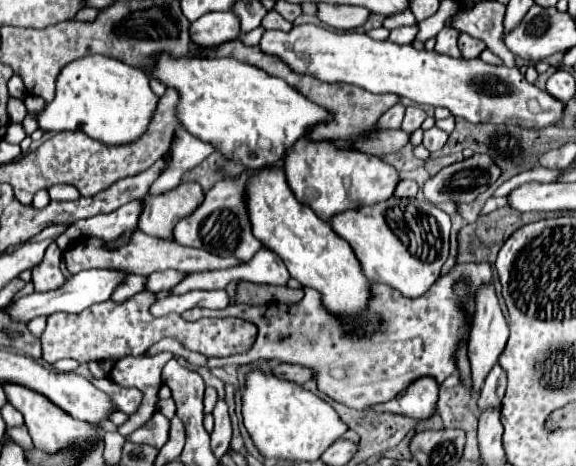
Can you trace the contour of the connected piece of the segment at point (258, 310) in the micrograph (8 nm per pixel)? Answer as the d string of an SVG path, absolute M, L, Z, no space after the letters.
M456 264L450 274L440 276L438 282L420 298L404 298L398 290L390 290L386 284L372 284L374 302L370 310L376 314L376 320L384 324L370 338L354 338L342 334L342 322L332 318L320 306L320 294L312 288L304 288L304 298L298 304L280 304L268 302L260 306L250 304L230 304L226 310L206 310L192 308L182 314L184 320L198 320L204 316L214 316L214 312L228 312L228 316L238 316L250 320L258 326L258 338L254 346L238 356L228 358L206 358L204 354L186 350L180 342L158 342L144 356L172 352L174 356L184 356L190 364L196 366L226 366L226 364L252 364L256 360L286 360L290 364L300 364L314 370L314 382L318 390L332 400L354 408L370 410L376 404L392 400L396 394L406 390L414 380L422 376L432 376L438 384L454 372L454 346L466 334L466 320L452 292L452 284L458 278L468 278L472 292L492 278L490 264Z

